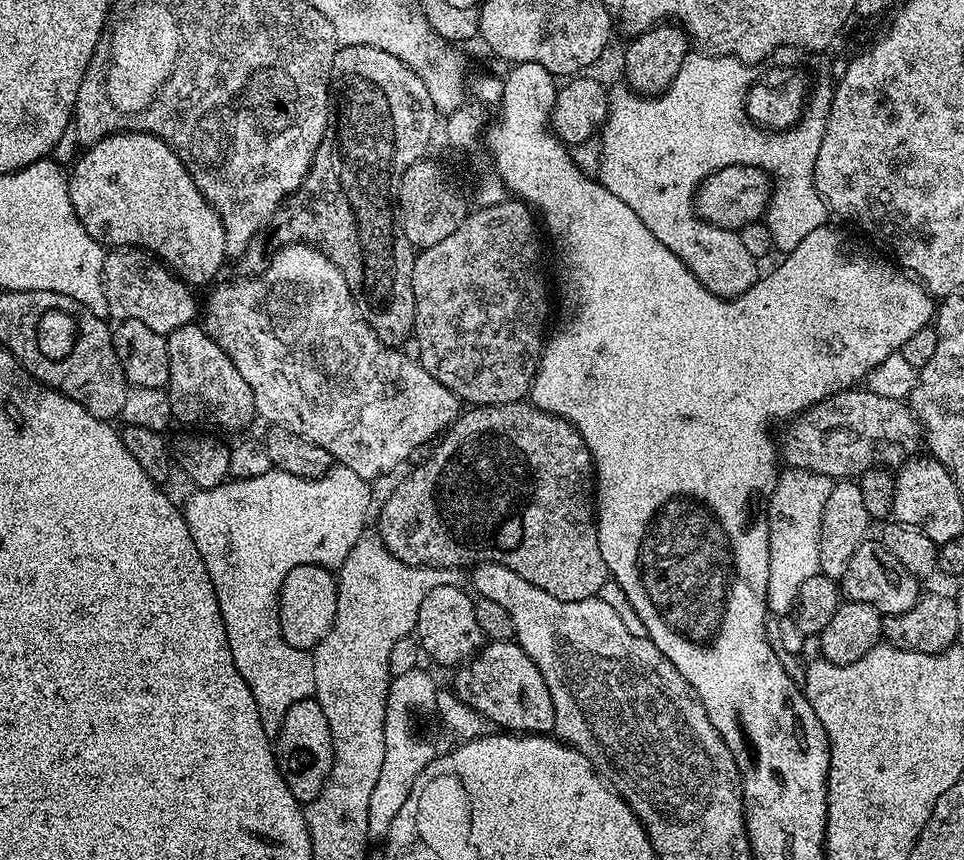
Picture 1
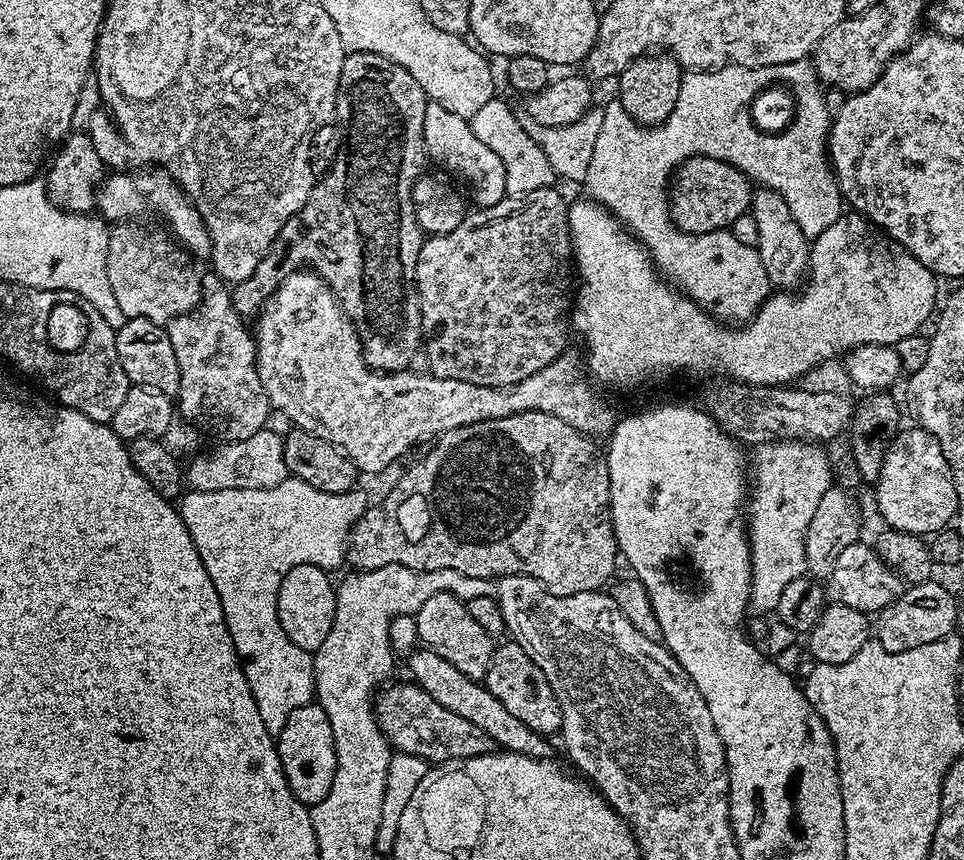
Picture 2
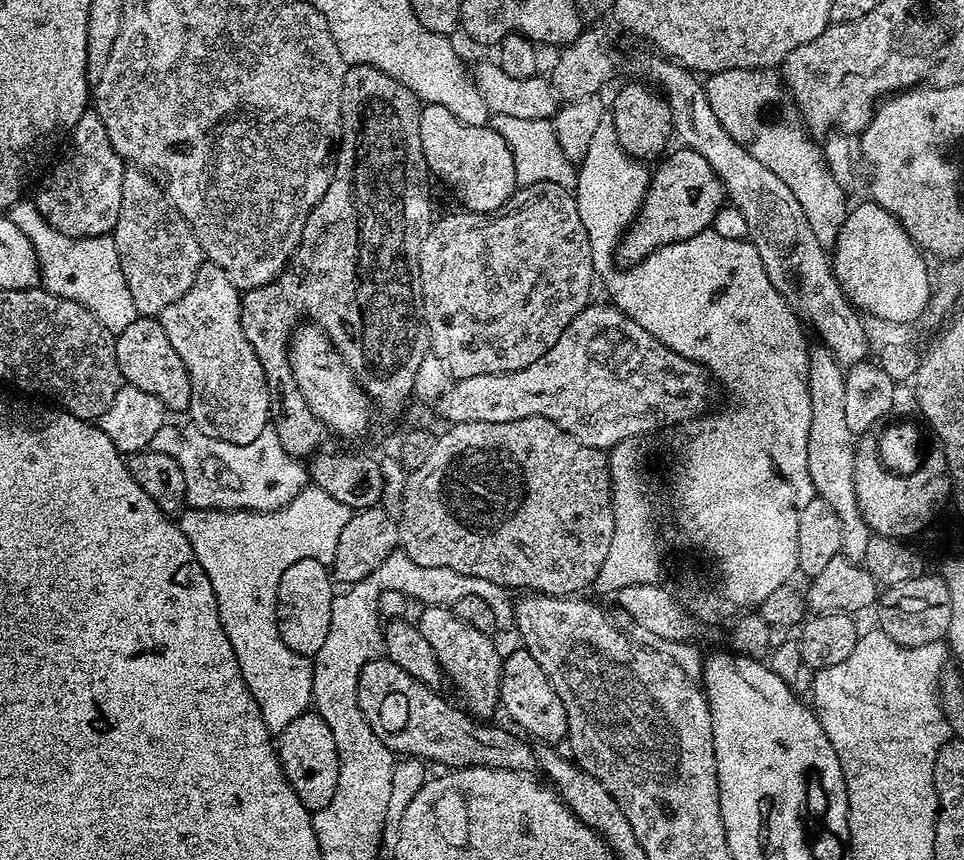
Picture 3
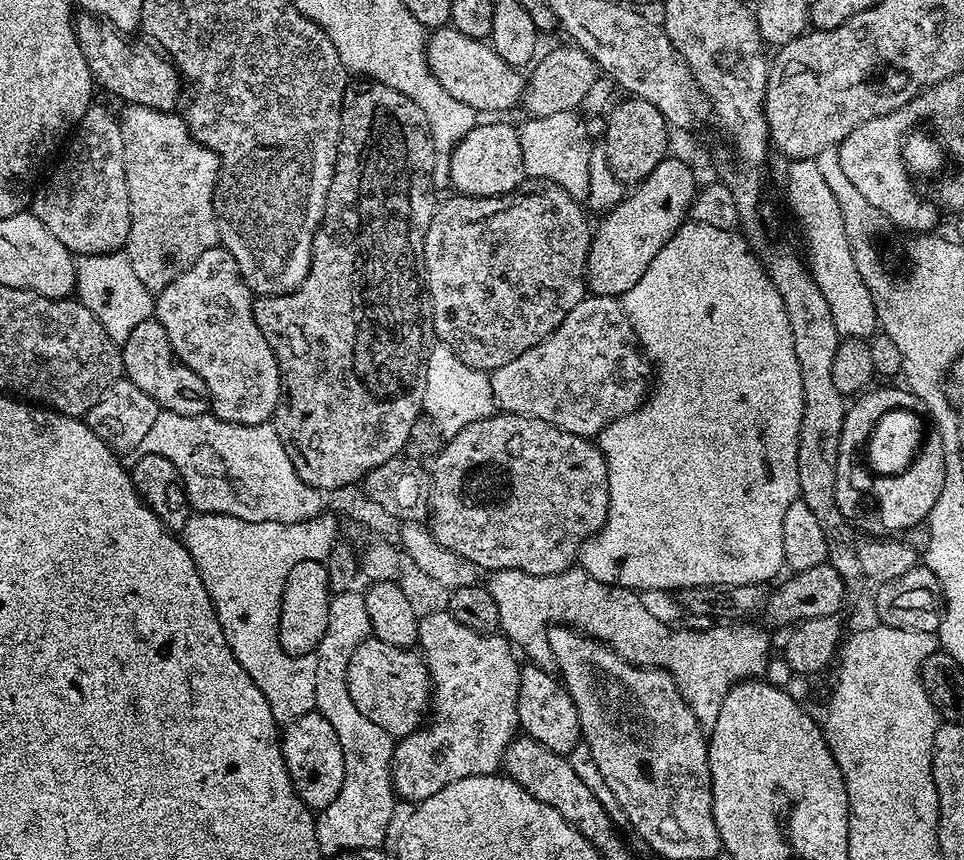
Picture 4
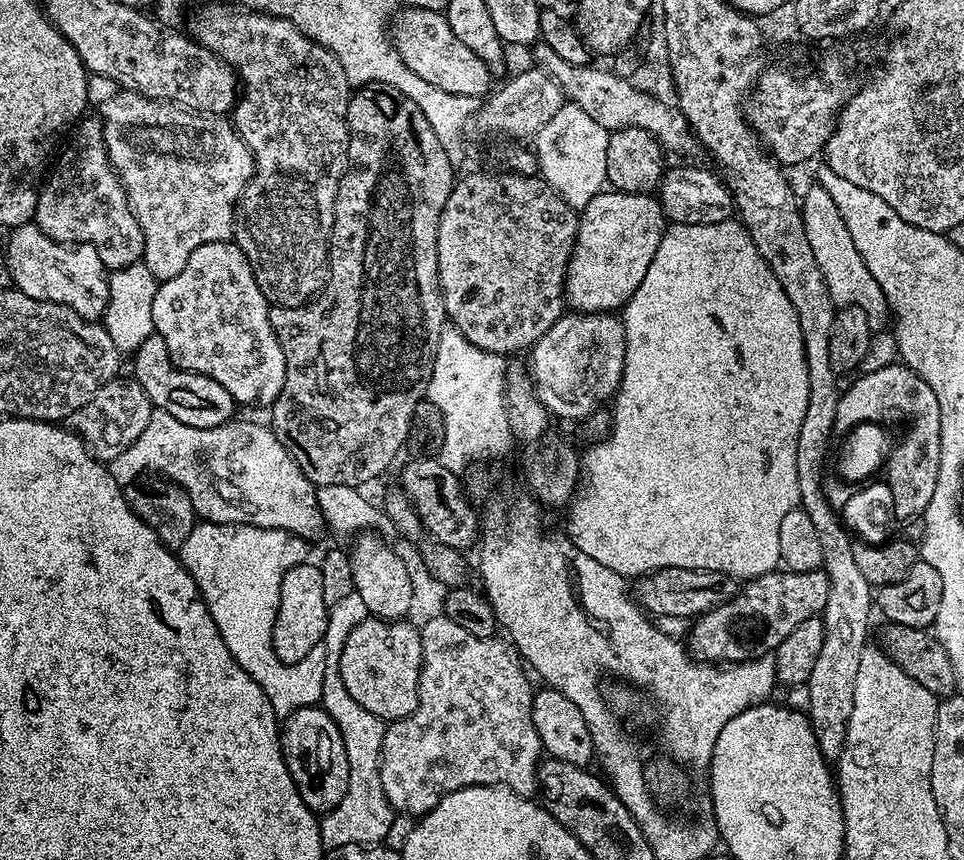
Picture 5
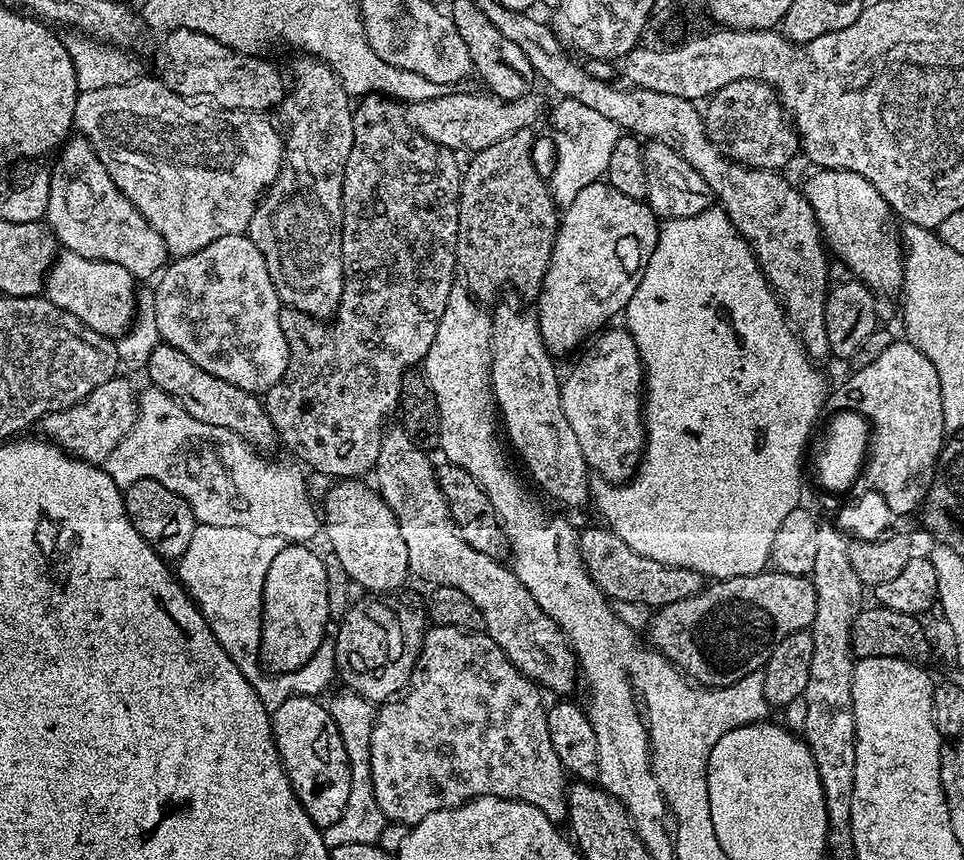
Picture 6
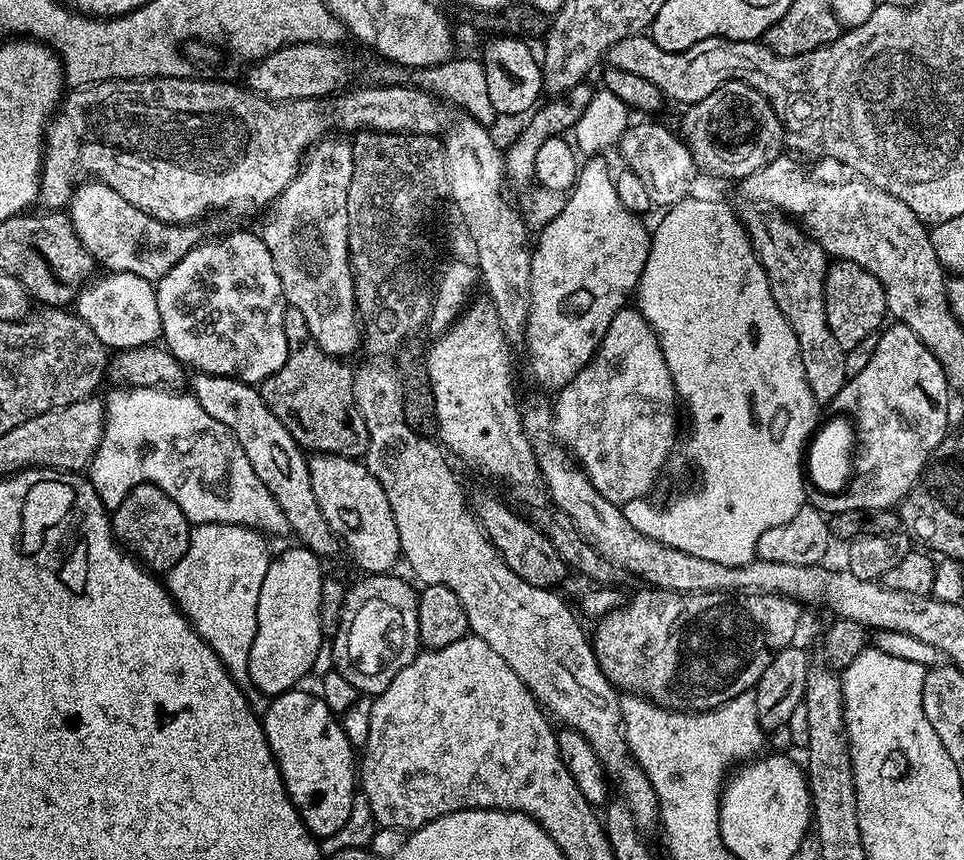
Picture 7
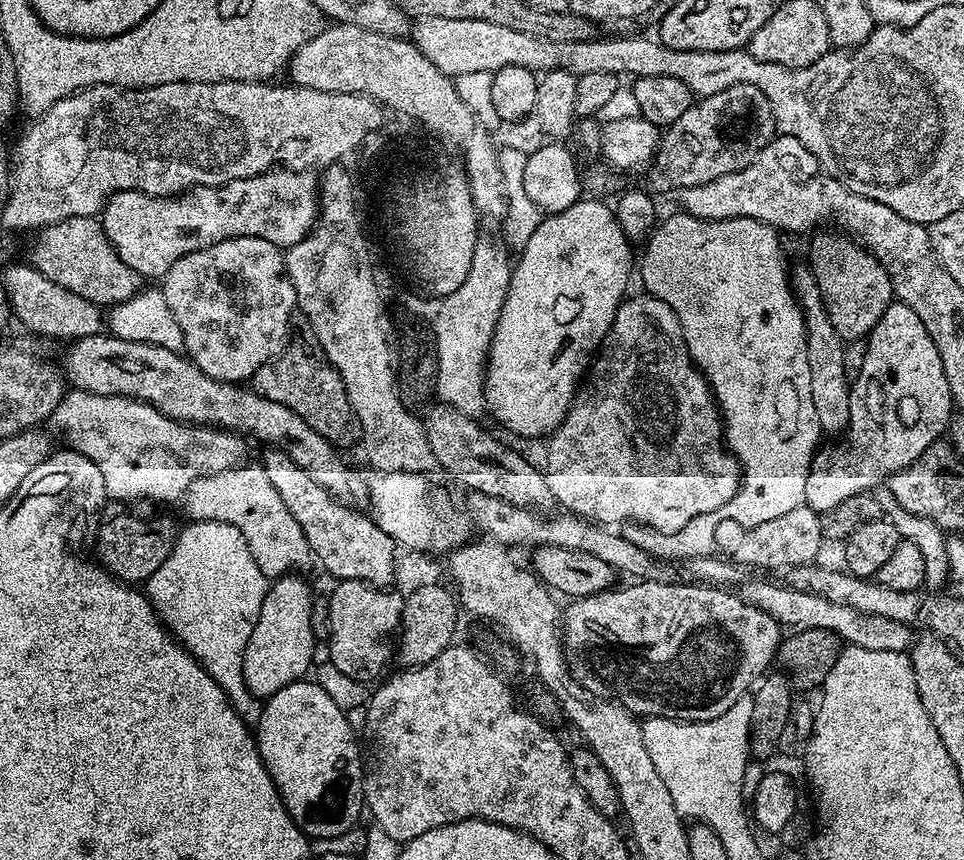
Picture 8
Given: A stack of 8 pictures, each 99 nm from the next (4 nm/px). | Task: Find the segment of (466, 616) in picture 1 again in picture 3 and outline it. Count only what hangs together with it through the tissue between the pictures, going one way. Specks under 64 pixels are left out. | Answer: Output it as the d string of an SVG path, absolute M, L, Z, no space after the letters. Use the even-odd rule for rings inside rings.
M428 606L423 611L418 619L422 638L434 646L434 654L444 667L445 677L464 695L467 711L476 718L494 715L500 704L502 652L496 649L493 637L482 630L474 630L474 626L466 626L462 618L452 613L451 607Z

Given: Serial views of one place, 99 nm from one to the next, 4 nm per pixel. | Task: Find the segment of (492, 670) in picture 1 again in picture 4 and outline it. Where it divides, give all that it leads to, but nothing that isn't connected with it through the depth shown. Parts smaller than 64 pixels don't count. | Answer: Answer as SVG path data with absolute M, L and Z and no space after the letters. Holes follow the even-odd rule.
M524 666L520 670L520 685L518 686L518 718L523 735L542 742L559 756L571 757L572 751L582 740L580 730L580 715L570 698L568 689L555 675L548 673L544 666Z

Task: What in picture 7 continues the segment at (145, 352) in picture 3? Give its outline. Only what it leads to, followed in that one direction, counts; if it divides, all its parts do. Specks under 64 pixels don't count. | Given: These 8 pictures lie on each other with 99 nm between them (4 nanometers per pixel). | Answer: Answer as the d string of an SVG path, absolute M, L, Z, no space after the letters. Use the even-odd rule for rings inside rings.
M196 372L193 377L191 395L196 397L210 418L218 418L218 422L222 422L222 426L234 434L250 466L254 466L254 474L258 474L262 486L270 490L289 520L291 535L297 536L300 539L297 541L318 557L334 555L338 549L338 540L333 536L326 518L322 518L322 510L315 501L308 469L309 457L305 449L297 444L290 430L286 430L284 423L273 414L270 406L266 406L259 387L229 376L211 376L205 372Z

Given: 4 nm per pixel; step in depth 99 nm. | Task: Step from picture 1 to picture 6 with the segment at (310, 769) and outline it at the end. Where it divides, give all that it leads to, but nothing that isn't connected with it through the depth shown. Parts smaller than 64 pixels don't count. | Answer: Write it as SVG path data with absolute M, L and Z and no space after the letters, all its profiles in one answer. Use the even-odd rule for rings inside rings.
M291 696L270 715L272 740L284 763L284 773L308 817L323 830L334 826L342 818L342 810L346 810L346 798L350 798L350 766L338 726L334 726L334 718L320 702L310 696Z

